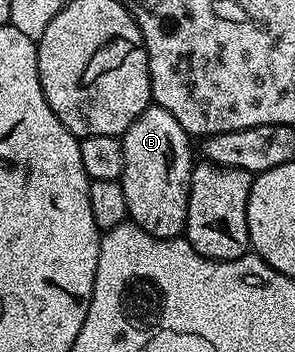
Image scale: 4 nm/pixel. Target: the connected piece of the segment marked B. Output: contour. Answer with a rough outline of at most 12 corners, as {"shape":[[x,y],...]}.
{"shape":[[149,106],[120,141],[128,220],[183,237],[190,137]]}

